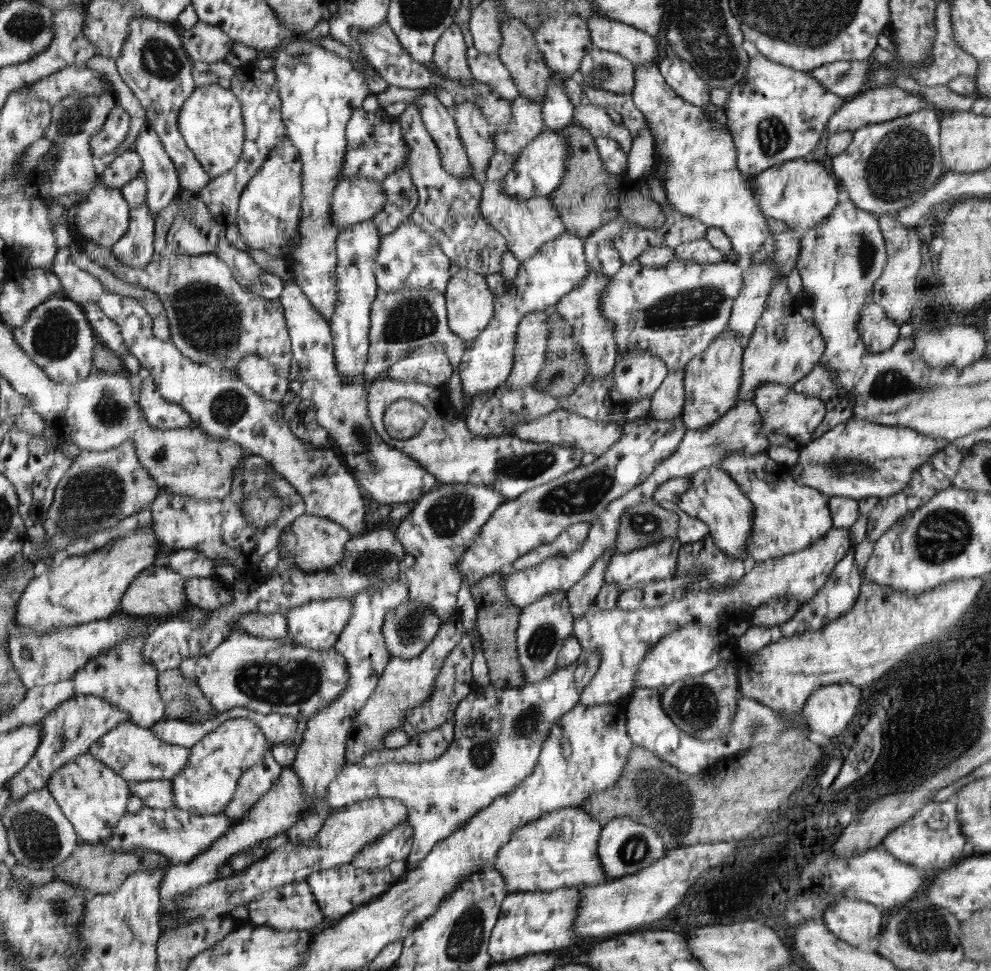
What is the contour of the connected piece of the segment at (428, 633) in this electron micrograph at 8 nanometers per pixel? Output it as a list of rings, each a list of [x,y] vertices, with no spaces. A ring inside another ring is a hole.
[[[407,599],[386,613],[382,634],[384,634],[385,648],[390,658],[411,660],[423,655],[423,652],[430,646],[432,640],[435,640],[435,636],[440,630],[442,630],[440,615],[436,615],[422,601]]]

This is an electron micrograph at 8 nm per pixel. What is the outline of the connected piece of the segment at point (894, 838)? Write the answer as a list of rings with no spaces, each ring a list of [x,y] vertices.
[[[932,800],[914,813],[912,818],[890,830],[882,839],[880,848],[888,851],[898,861],[923,871],[945,870],[955,866],[971,853],[968,840],[962,834],[962,824],[960,824],[956,808],[958,806],[948,800],[946,802]]]

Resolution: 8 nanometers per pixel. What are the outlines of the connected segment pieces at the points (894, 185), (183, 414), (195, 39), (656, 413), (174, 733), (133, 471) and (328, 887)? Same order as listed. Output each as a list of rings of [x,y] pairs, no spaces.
[[[922,109],[880,124],[868,124],[853,131],[852,141],[844,152],[832,157],[832,170],[856,207],[871,212],[876,217],[893,215],[914,204],[944,174],[939,142],[940,121],[937,111]]]
[[[151,376],[143,380],[139,407],[152,429],[162,431],[189,428],[190,425],[194,425],[195,428],[199,426],[191,420],[191,416],[184,410],[184,406],[166,401],[156,391]]]
[[[200,20],[195,28],[186,29],[183,42],[192,60],[208,63],[224,61],[224,58],[232,52],[231,39],[228,34]]]
[[[685,370],[669,372],[662,385],[651,396],[650,418],[672,420],[683,417],[685,404]]]
[[[224,711],[204,723],[186,720],[162,720],[156,725],[152,725],[151,730],[156,738],[167,741],[168,744],[177,744],[190,749],[196,742],[204,738],[204,735],[226,722],[228,718],[230,718],[230,712]]]
[[[133,440],[107,452],[82,450],[79,454],[60,480],[52,507],[41,516],[46,545],[54,554],[58,552],[58,557],[74,539],[110,528],[142,508],[151,508],[159,494],[158,483],[140,462]]]
[[[351,863],[313,873],[306,882],[310,885],[311,892],[318,902],[320,910],[323,912],[326,925],[334,924],[344,916],[350,915],[358,910],[358,906],[367,905],[376,896],[385,894],[393,886],[396,879],[388,867],[369,871],[366,869],[354,868]]]

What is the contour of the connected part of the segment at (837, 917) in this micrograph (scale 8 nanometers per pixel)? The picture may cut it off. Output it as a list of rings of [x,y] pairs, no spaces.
[[[848,897],[836,899],[826,907],[822,920],[828,931],[848,944],[873,944],[880,936],[880,907]]]

